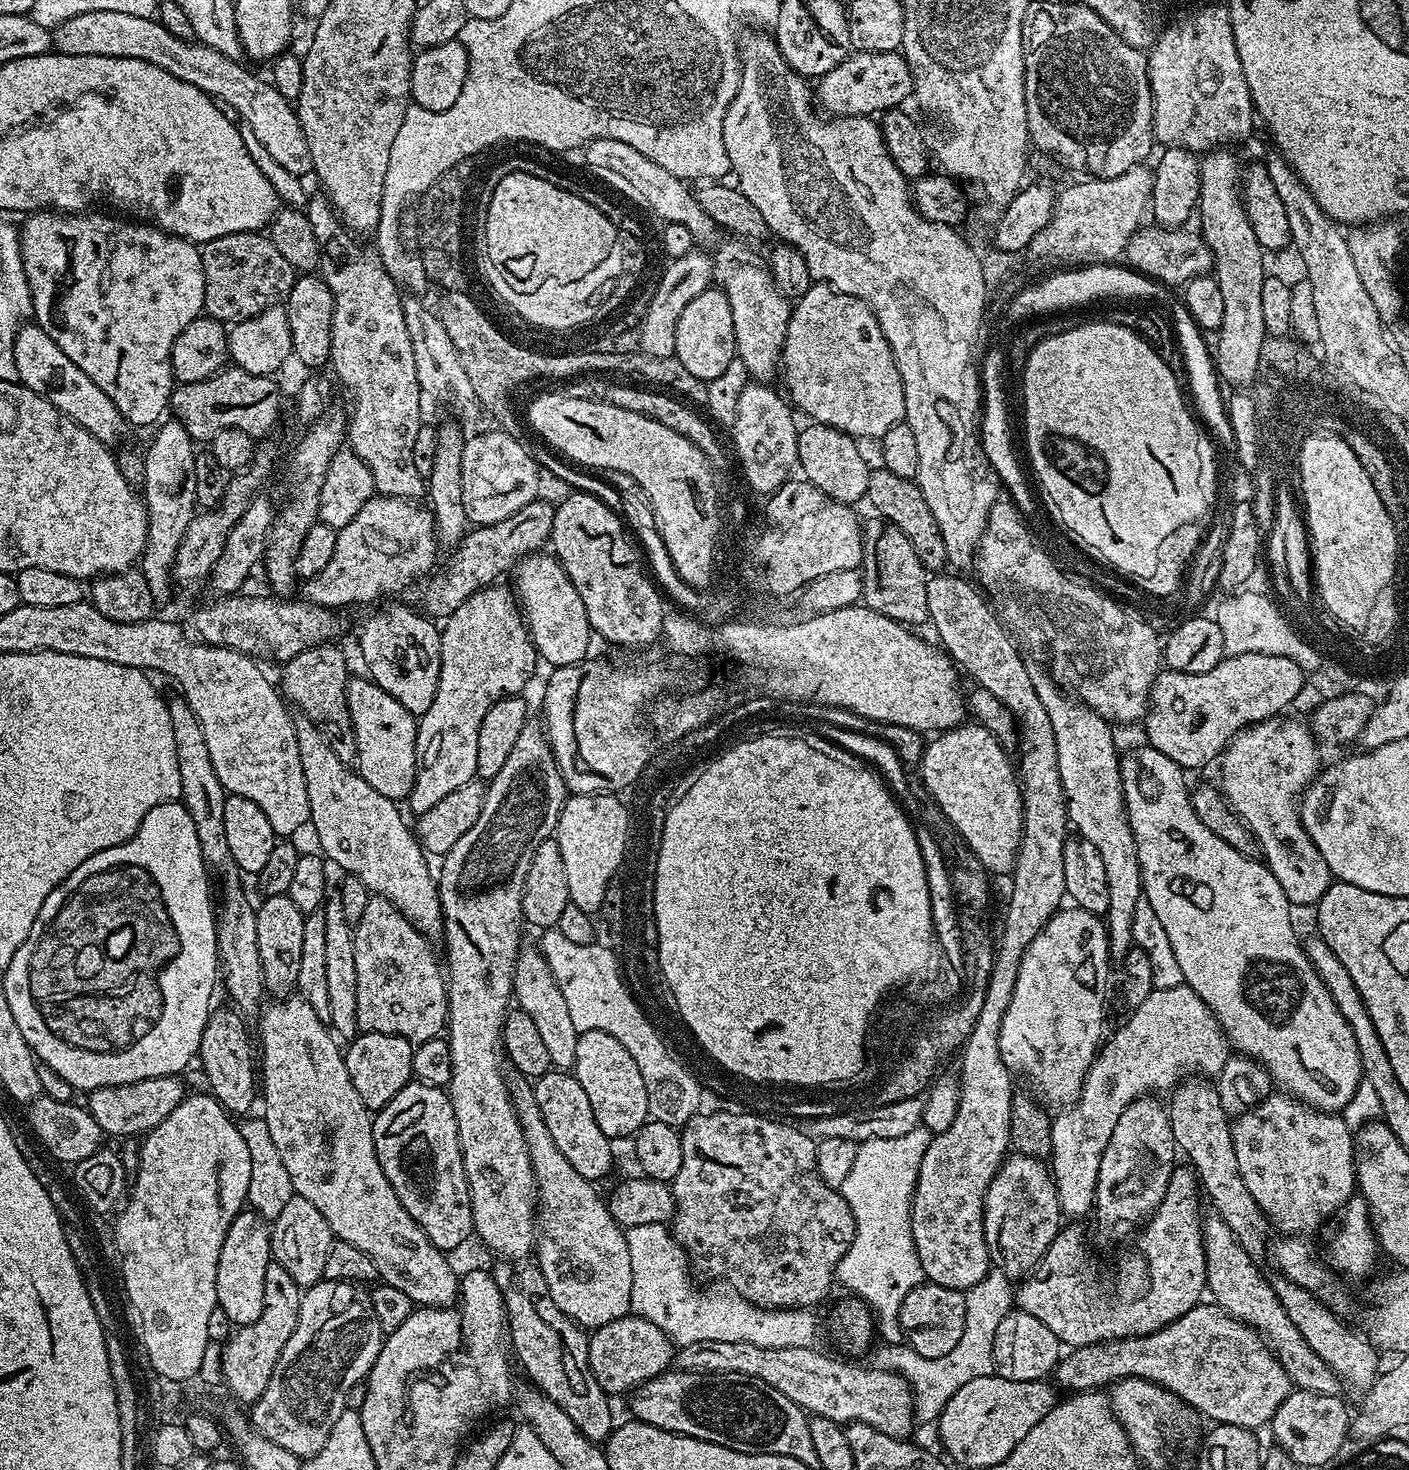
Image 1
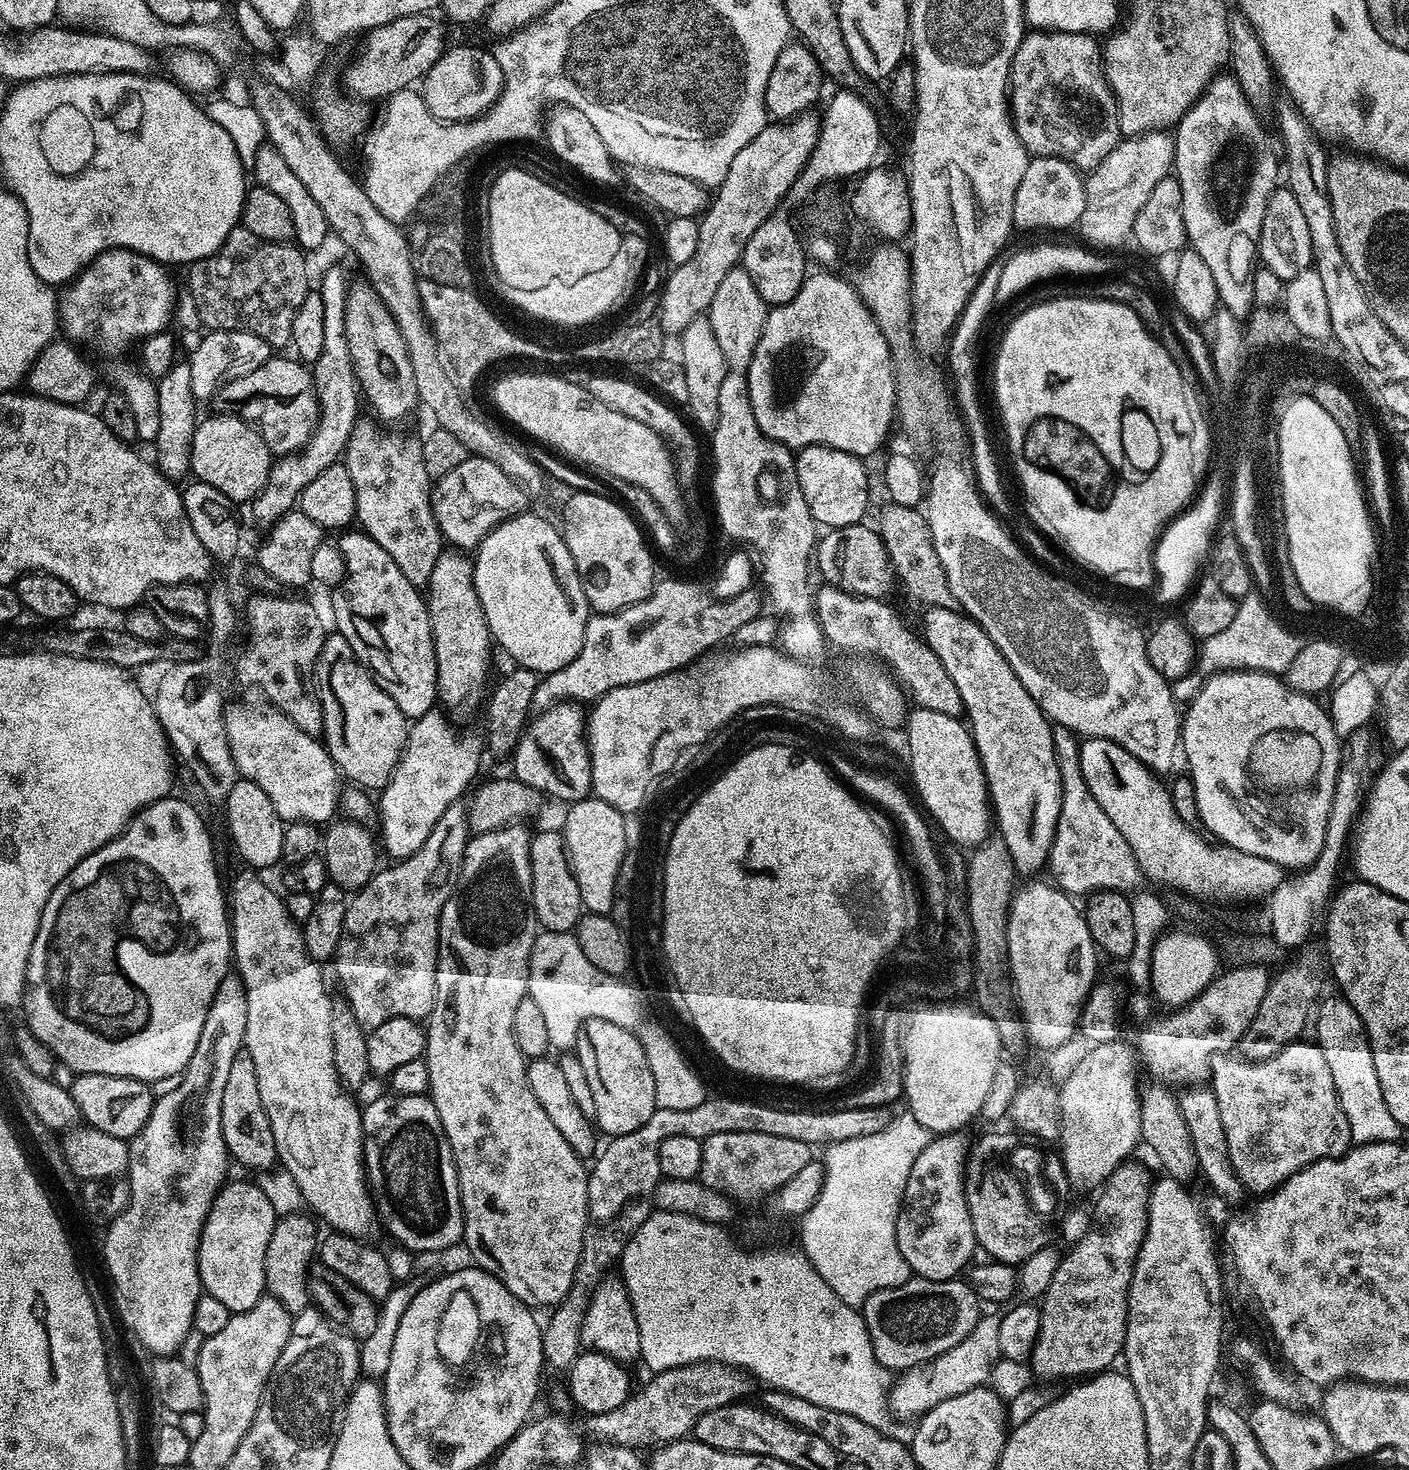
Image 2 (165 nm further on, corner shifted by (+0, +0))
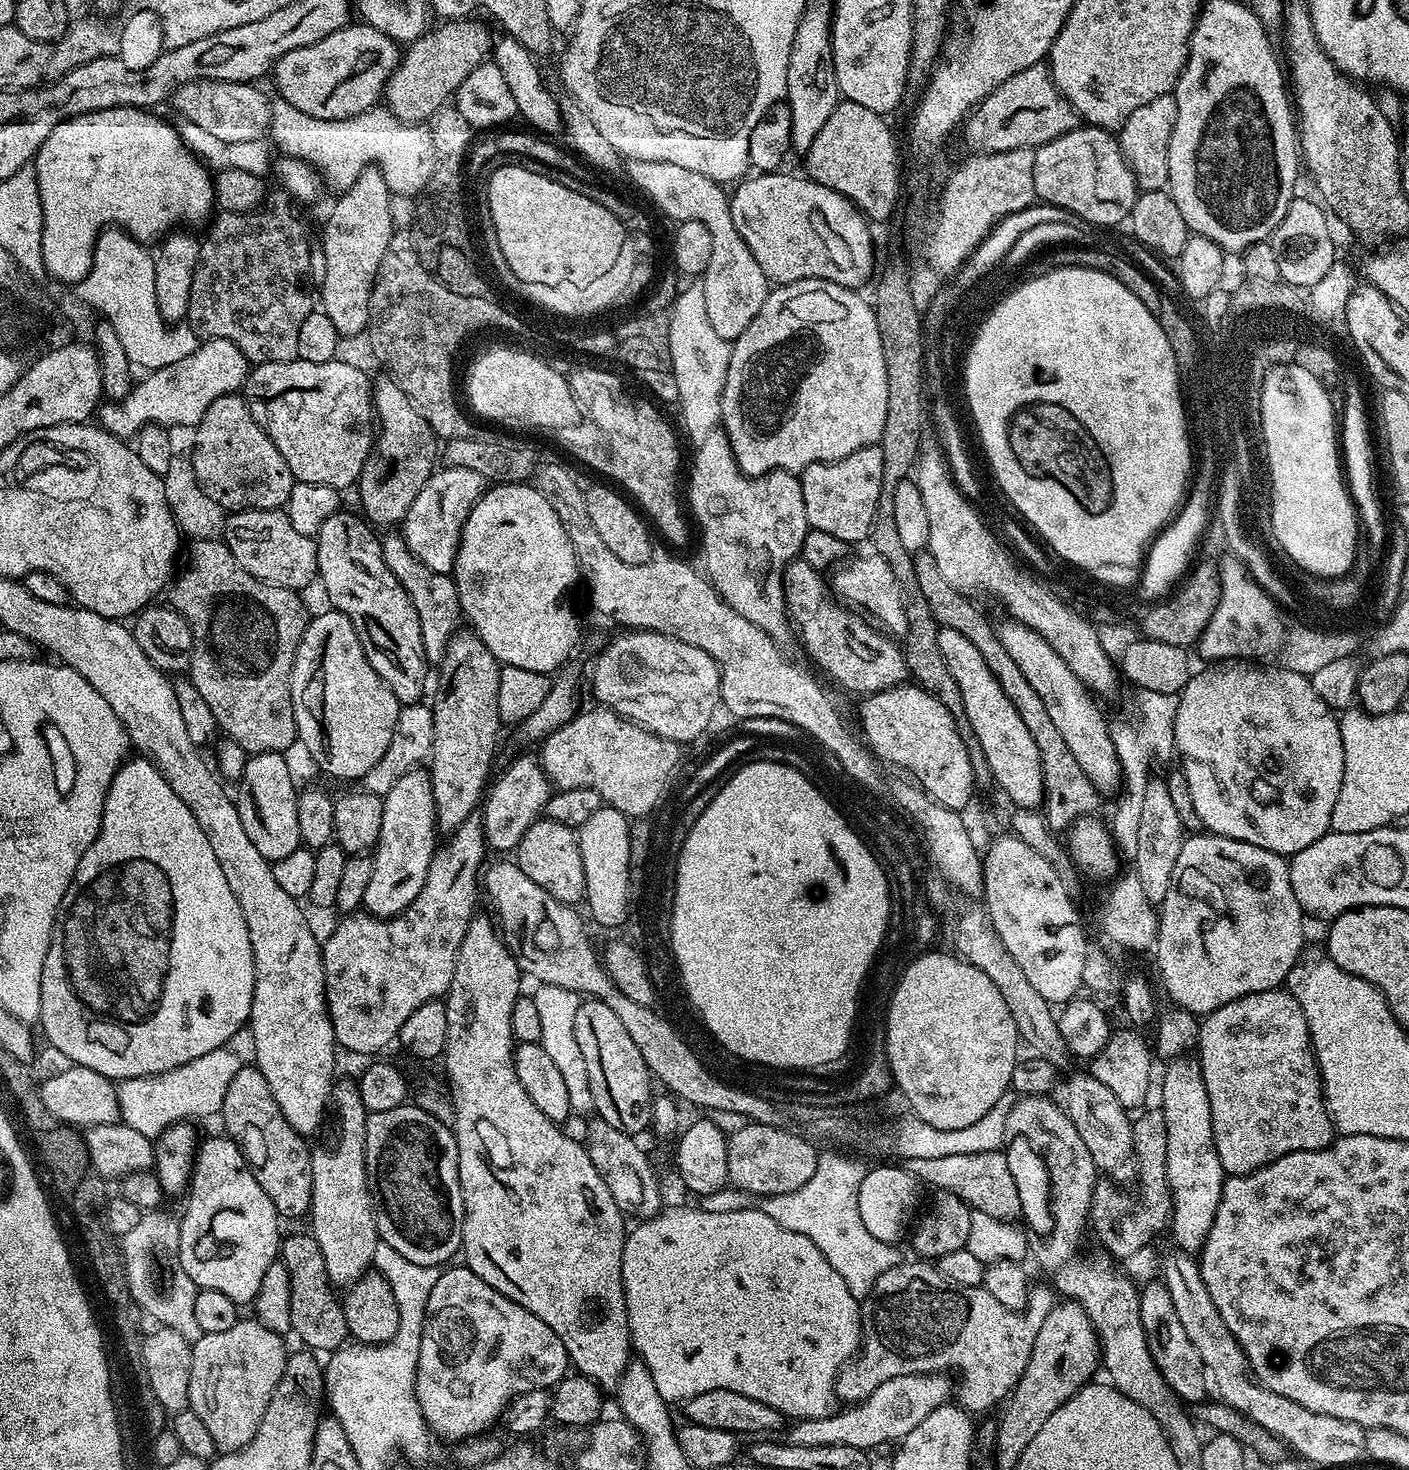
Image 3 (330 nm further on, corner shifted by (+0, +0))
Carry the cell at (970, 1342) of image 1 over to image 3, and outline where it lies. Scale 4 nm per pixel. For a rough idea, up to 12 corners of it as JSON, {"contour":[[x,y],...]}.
{"contour":[[759,1206],[625,1235],[658,1394],[837,1411],[861,1301]]}

